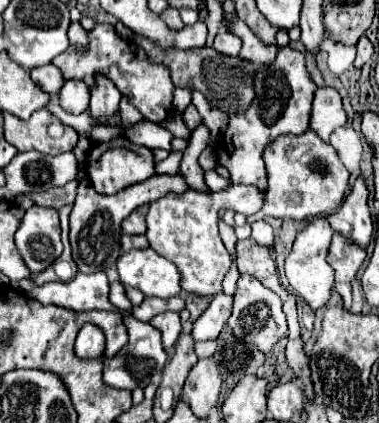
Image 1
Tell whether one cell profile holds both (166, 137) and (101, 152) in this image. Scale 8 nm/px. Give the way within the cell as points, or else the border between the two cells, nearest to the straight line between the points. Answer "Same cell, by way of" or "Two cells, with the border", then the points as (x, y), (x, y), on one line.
Two cells, with the border (124, 135), (133, 144), (141, 145), (152, 150)

